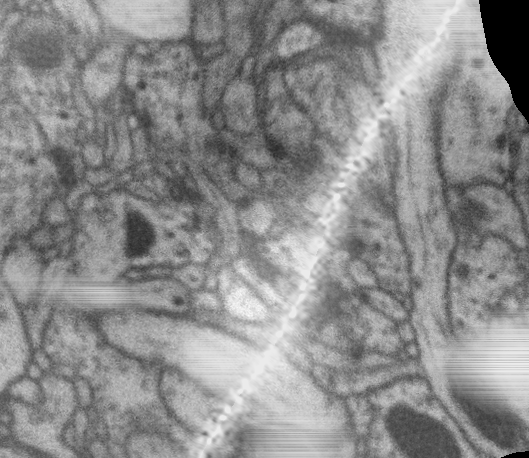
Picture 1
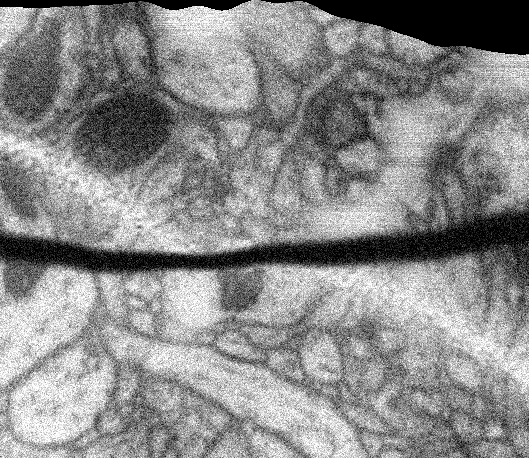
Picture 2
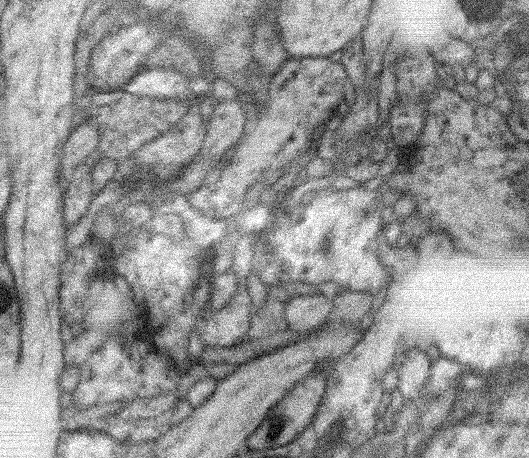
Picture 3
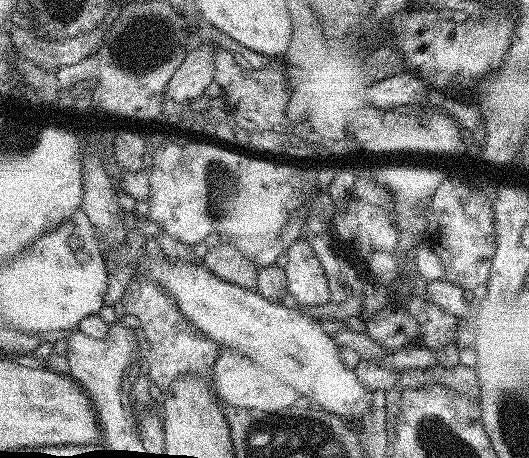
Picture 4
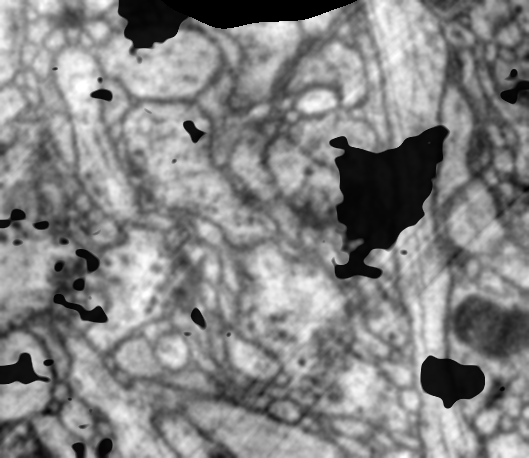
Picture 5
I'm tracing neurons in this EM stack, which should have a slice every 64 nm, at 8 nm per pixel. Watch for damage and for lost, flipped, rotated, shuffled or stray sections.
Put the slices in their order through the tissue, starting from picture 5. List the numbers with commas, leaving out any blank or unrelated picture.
5, 3, 1, 4, 2

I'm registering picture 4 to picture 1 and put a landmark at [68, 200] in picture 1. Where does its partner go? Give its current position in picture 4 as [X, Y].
[146, 146]

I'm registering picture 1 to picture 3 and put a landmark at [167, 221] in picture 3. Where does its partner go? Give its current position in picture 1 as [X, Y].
[289, 208]

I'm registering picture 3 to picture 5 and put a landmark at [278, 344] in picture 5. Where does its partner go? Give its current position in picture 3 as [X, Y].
[187, 315]

